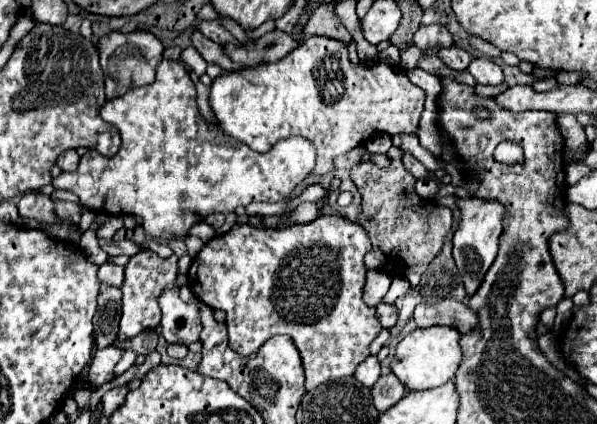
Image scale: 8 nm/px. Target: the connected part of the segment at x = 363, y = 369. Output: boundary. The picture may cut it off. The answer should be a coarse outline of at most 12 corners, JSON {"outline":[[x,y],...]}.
{"outline":[[376,356],[356,368],[356,376],[370,388],[380,376],[380,362]]}

